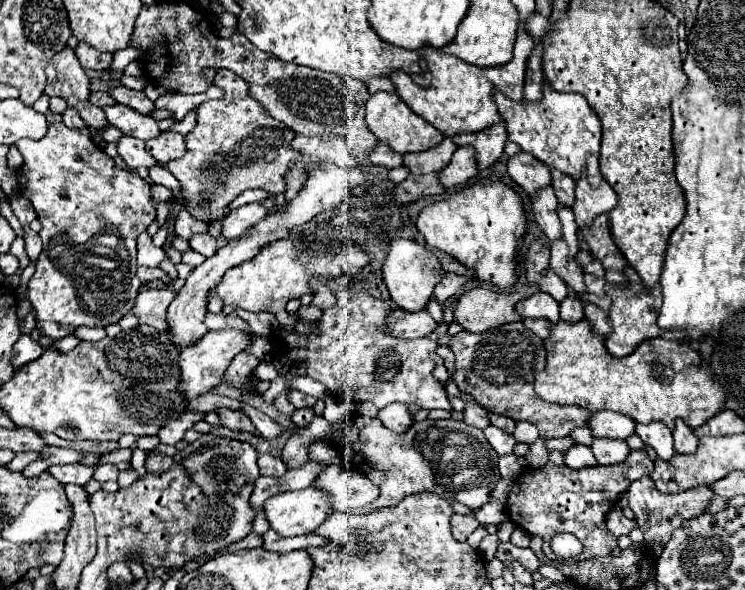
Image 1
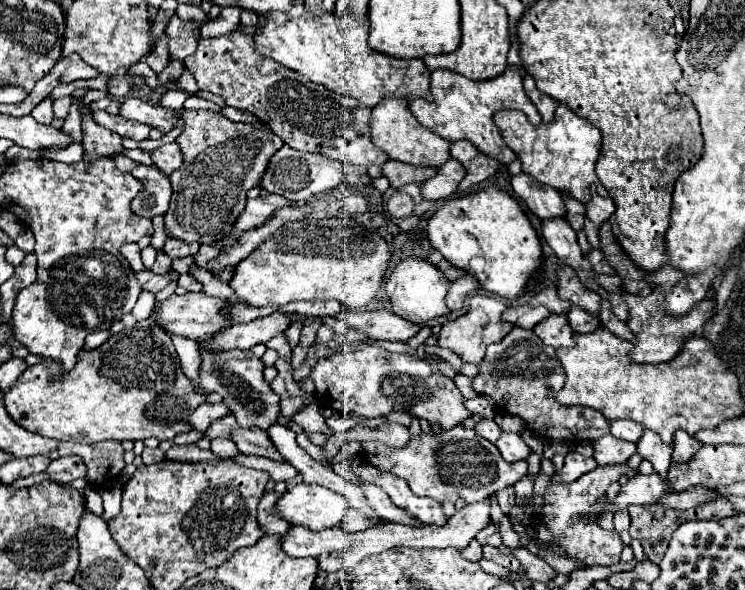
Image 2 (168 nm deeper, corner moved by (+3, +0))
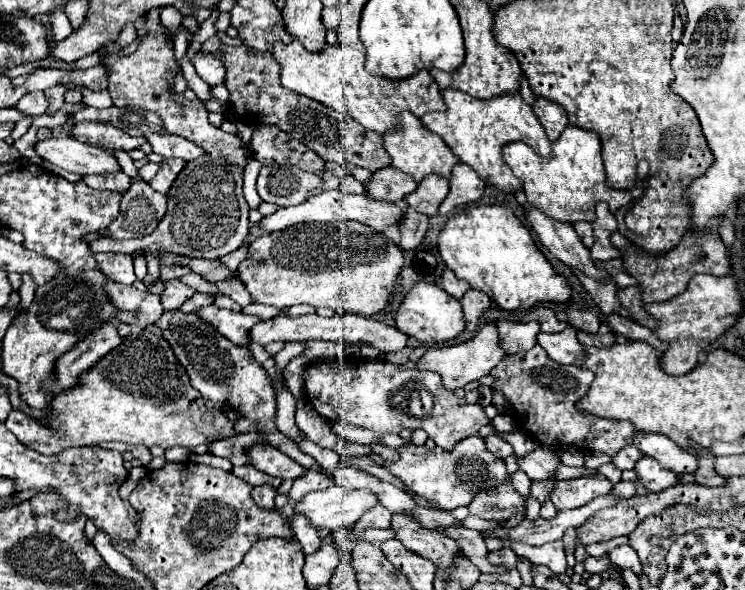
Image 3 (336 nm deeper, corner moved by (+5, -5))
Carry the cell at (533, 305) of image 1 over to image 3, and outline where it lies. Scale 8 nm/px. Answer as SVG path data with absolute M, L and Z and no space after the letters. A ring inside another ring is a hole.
M498 321L498 335L500 335L500 347L508 353L520 353L530 351L536 345L536 335L540 333L540 325L536 321L528 323L514 323L514 321Z

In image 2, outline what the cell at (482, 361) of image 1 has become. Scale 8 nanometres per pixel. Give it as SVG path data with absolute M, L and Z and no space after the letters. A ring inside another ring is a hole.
M514 326L510 330L510 334L506 334L500 342L490 344L486 348L486 356L484 360L478 364L478 374L472 378L472 388L478 394L490 396L498 408L502 408L502 412L520 416L528 428L542 436L544 440L564 440L568 444L580 444L584 440L594 442L594 438L600 438L602 434L608 432L608 420L598 412L598 410L590 410L586 406L562 406L554 400L554 394L564 386L564 374L562 374L562 366L556 358L554 348L546 346L532 330Z

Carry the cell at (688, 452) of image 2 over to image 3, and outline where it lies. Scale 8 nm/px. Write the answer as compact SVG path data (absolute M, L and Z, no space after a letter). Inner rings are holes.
M698 449L696 457L700 461L700 471L694 477L696 477L696 481L700 485L704 485L704 487L720 487L720 485L724 485L728 481L726 477L722 477L722 475L716 473L716 469L714 469L714 459L716 457L708 449L704 449L704 451Z

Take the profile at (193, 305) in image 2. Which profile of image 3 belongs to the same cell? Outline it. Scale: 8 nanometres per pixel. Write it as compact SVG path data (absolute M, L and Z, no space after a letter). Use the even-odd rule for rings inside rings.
M216 305L200 309L198 315L204 321L212 323L226 339L230 339L234 345L240 345L240 347L248 345L250 329L262 321L262 319L256 319L252 315L246 315L246 313L234 313L228 309L220 309Z

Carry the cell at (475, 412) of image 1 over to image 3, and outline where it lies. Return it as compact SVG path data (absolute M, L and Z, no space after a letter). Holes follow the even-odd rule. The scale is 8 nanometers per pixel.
M492 435L492 437L486 437L486 447L500 459L506 459L508 455L514 455L514 449L510 443L506 443L500 435Z

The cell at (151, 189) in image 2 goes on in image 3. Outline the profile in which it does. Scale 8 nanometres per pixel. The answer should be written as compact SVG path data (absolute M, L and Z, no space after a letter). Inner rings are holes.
M136 181L132 183L130 191L122 197L120 203L120 215L110 223L108 231L114 239L138 239L138 237L146 237L150 235L156 225L160 223L160 219L166 213L166 195L160 195L158 191L152 191L152 187L144 181Z

